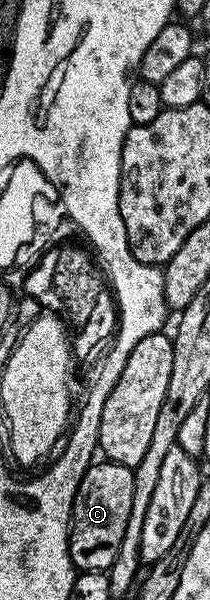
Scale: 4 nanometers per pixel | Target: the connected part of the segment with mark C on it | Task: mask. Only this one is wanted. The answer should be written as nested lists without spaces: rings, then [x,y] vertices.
[[[107,458],[93,462],[86,470],[72,503],[72,523],[68,526],[70,558],[80,572],[107,572],[118,558],[126,522],[130,522],[130,505],[134,502],[134,471]]]

